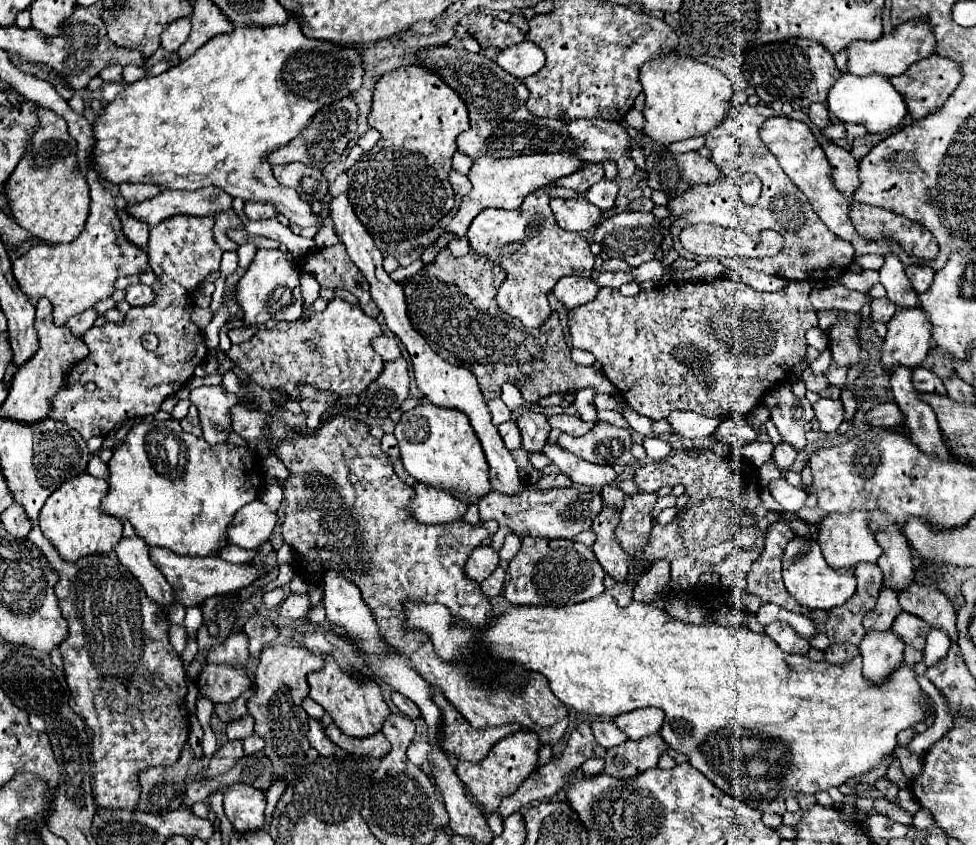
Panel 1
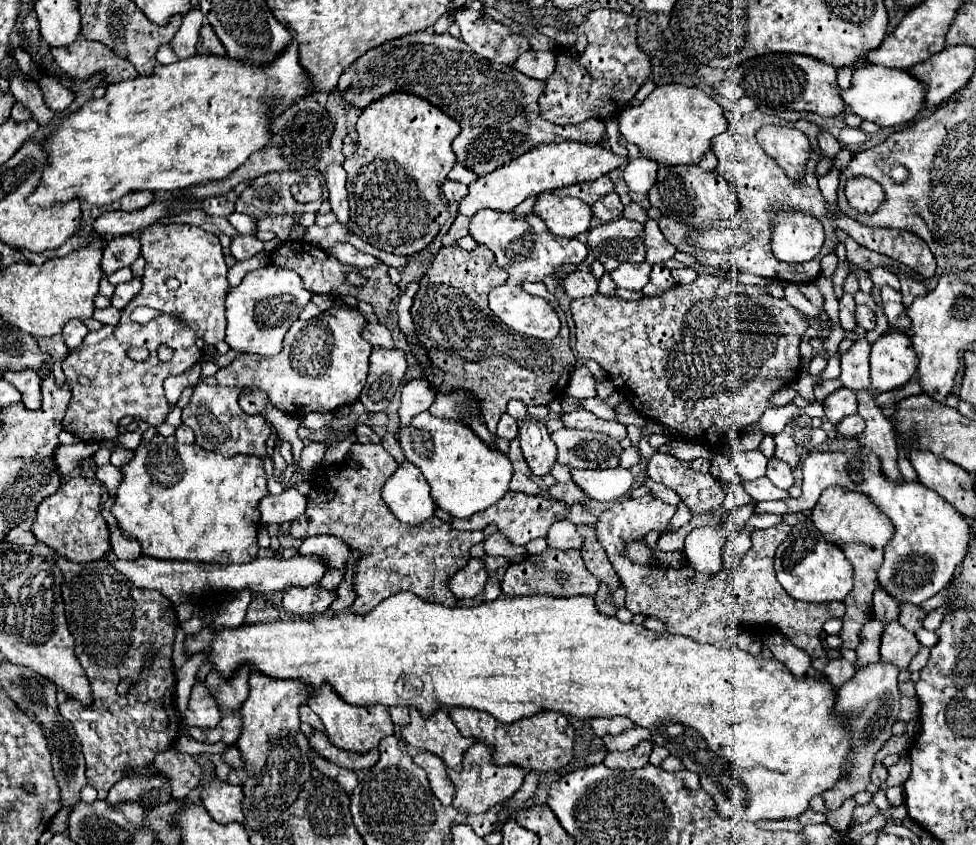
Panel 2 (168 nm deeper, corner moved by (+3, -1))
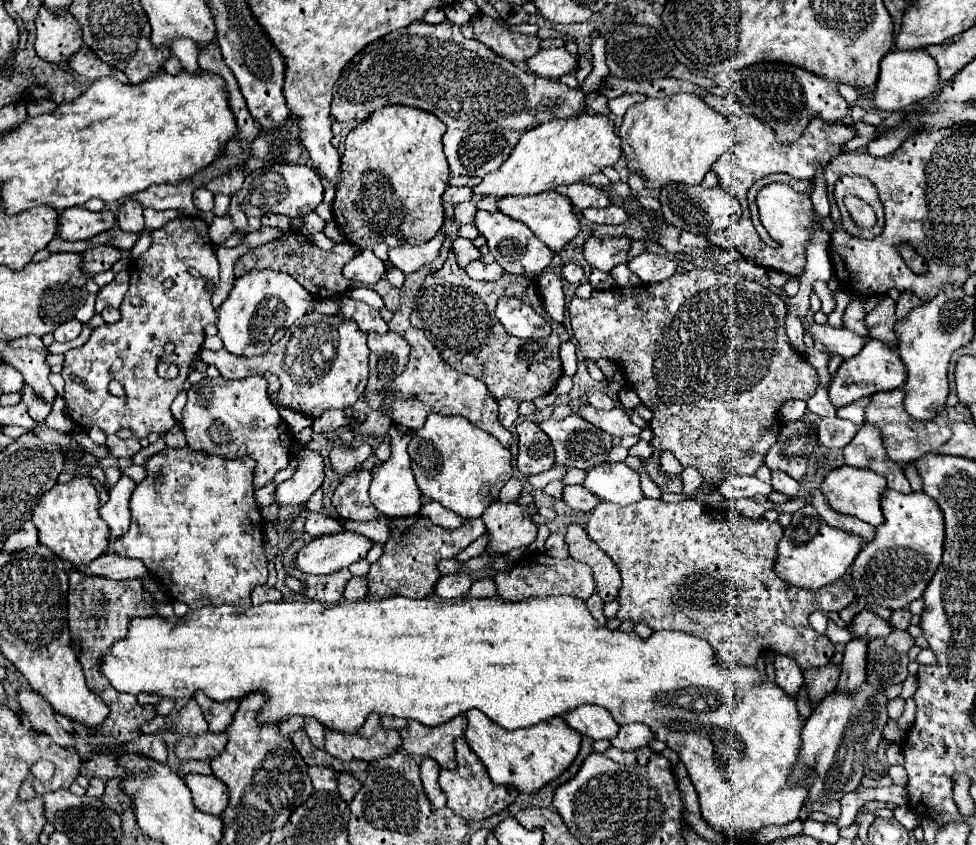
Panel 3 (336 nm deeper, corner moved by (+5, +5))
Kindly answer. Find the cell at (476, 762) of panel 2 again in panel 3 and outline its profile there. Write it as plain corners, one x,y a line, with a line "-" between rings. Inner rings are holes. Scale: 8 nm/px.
463,738
455,740
455,756
457,756
457,768
441,770
439,776
439,786
447,796
447,808
451,808
455,814
463,816
465,820
483,820
501,812
517,798
519,792
515,786
495,786
495,782
483,768
483,762
471,752
471,748

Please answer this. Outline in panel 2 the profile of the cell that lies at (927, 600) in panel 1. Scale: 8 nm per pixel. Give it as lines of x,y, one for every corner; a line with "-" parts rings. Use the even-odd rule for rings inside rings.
901,604
901,610
899,610
899,624
905,626
907,630
911,632
917,632
923,624
923,618
925,618
925,612
919,608
919,606
913,606
913,604

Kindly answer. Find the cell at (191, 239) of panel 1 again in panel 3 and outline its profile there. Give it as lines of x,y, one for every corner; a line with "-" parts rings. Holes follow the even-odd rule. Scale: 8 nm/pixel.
183,216
151,232
151,238
151,248
129,268
131,286
119,306
121,320
93,328
83,346
67,350
61,372
65,378
63,396
67,414
79,428
101,428
107,434
107,446
115,458
131,458
141,438
147,438
151,432
167,432
175,424
169,406
183,390
189,364
203,346
203,326
217,322
211,296
219,286
219,260
209,240
209,226
201,218
-
189,270
197,270
197,274
-
165,280
171,280
171,288
165,286
-
131,296
139,296
143,304
133,306
-
165,344
173,344
175,350
167,354
-
157,360
177,364
179,376
173,380
159,378
155,370
-
71,374
77,374
81,382
73,382
-
111,380
125,386
125,398
109,392
-
121,428
131,430
133,436
127,440
115,436

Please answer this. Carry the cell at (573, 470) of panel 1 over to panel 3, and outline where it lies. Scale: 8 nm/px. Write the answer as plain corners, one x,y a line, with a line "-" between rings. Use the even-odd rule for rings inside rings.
605,462
593,466
585,476
585,488
601,500
609,500
621,506
643,498
639,474
625,462

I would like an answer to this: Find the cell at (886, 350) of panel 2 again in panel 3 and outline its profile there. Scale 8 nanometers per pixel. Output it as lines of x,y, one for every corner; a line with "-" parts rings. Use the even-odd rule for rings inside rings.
869,340
863,350
859,352
859,356
845,360
841,364
841,368
837,370
837,374
833,376
831,384
829,384
829,398
833,402
835,408
843,408
863,396
873,396
875,392
883,392
883,390
895,390
901,388
905,384
905,366
903,360
899,358
897,350
887,346
883,340

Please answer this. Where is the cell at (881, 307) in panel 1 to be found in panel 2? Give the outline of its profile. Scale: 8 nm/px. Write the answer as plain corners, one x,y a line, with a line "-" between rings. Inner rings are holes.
857,306
855,308
855,320
863,330
875,330
875,314
867,306

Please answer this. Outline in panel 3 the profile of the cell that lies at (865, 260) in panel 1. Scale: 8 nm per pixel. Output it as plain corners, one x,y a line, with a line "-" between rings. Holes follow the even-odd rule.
903,290
901,296
899,296
899,300
897,300
897,316
903,318
911,308
915,308
915,306
919,306
919,304
921,304
921,300
919,300
913,292

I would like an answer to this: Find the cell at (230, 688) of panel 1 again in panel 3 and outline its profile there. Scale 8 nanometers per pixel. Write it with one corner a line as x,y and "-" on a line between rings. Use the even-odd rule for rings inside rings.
193,698
183,706
183,710
179,710
177,720
175,720
175,728
183,734
203,734
209,730
207,722
203,718
203,712

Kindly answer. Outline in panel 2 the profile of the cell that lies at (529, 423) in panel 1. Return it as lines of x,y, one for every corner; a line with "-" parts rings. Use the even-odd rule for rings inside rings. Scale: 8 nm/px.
525,420
519,428
523,456
535,476
545,476
557,462
555,444
541,420

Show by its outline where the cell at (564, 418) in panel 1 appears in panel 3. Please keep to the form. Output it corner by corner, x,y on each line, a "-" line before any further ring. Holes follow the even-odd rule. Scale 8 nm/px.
581,404
579,410
577,410
577,414
583,420
591,422
593,426
601,428
603,432
607,432
611,436
623,438
623,436
629,436
629,434
633,434
633,436
641,434
641,428
635,426
631,422
629,414
623,408
619,408
619,406
613,408
613,410
599,410
599,408
591,406
591,404

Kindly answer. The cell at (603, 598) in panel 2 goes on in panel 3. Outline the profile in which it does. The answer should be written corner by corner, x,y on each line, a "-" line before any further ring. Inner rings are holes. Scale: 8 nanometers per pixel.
593,592
591,596
589,596
589,600
587,600
587,608
591,610
591,614
597,618
597,622
599,624
605,624
607,622
607,618
605,618
605,614
603,614
603,600
601,600
601,596
597,594
597,592

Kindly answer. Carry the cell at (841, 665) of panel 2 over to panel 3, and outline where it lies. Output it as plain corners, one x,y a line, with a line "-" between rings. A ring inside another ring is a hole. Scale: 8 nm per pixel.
829,662
821,668
811,668
805,672
805,684
807,684
807,692
809,692
813,706
837,688
839,674
841,674
841,668
833,662

